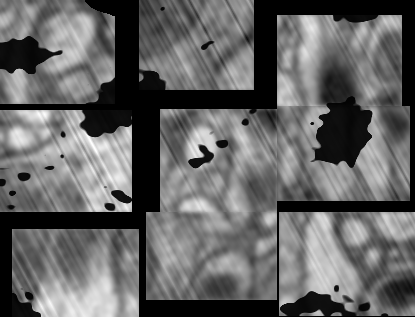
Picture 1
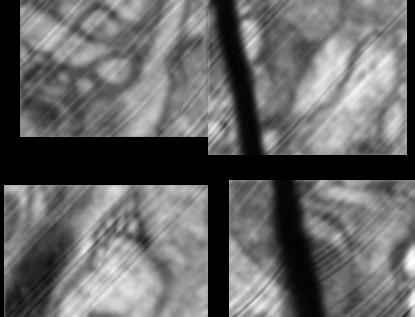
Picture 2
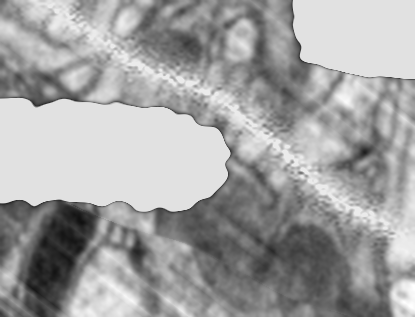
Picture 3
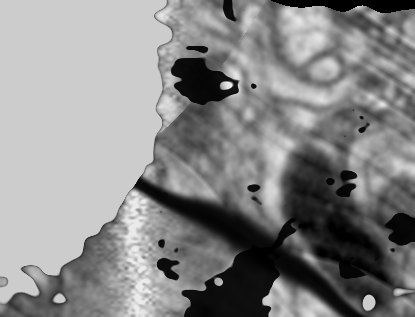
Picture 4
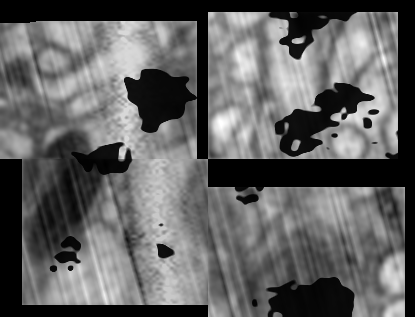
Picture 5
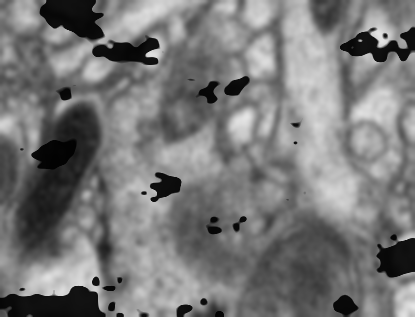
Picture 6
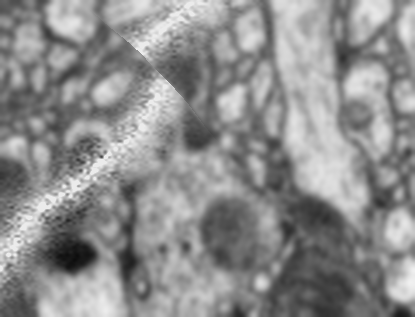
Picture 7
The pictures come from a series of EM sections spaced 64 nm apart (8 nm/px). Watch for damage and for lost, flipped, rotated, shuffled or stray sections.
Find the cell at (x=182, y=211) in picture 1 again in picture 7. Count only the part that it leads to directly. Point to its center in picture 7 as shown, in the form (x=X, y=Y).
(x=232, y=103)

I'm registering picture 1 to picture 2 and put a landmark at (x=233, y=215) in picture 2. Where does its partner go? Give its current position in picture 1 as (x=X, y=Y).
(x=199, y=0)

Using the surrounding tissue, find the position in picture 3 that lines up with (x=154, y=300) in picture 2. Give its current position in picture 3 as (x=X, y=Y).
(x=147, y=313)

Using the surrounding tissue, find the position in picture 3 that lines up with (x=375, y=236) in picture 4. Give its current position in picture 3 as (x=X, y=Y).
(x=45, y=217)

